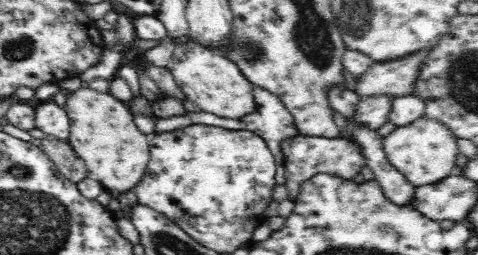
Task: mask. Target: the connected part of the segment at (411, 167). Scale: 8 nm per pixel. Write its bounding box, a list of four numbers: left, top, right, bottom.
[384,115,460,187]

